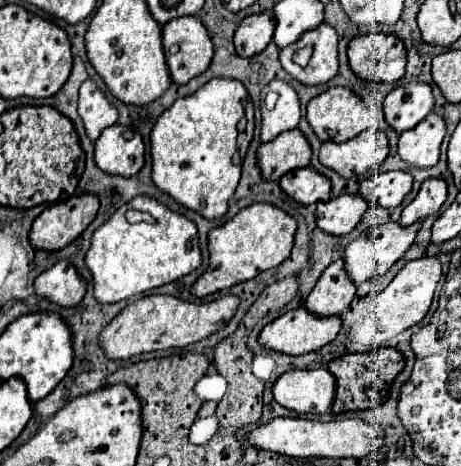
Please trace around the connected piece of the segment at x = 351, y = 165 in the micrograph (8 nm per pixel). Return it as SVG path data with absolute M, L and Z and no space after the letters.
M370 126L348 142L342 142L342 144L324 142L320 146L320 156L318 158L320 158L322 166L338 172L342 178L348 180L348 178L354 178L354 176L366 174L368 170L378 168L386 160L386 156L388 156L388 138L386 138L386 134L378 126Z

